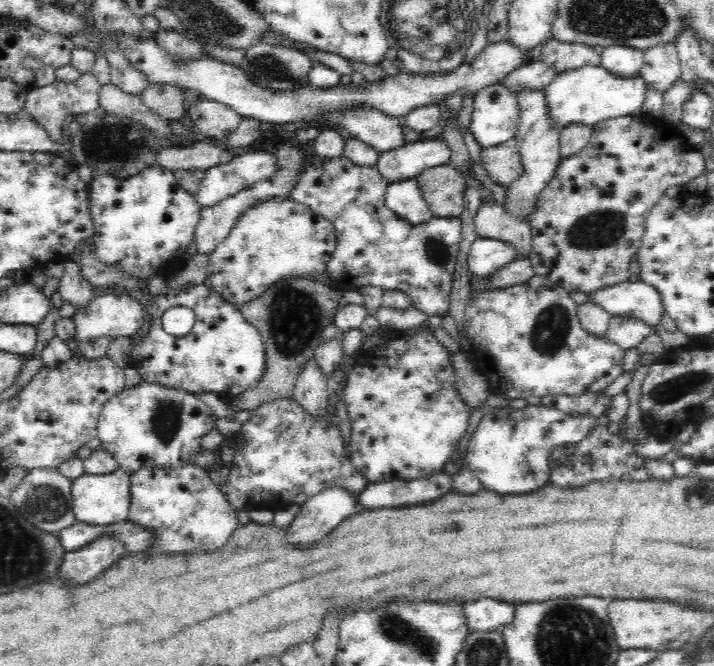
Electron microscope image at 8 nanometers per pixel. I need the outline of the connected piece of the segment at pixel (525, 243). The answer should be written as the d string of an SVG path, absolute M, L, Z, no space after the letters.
M482 202L474 218L475 231L484 238L500 239L517 250L517 260L529 258L533 247L531 226L496 202Z

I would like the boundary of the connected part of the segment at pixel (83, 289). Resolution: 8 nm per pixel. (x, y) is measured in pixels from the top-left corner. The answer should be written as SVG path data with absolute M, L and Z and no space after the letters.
M75 252L68 253L62 263L64 264L64 272L57 297L68 300L70 304L74 304L75 308L82 308L88 304L88 300L94 295L93 286L86 278L82 276L80 262L73 259Z

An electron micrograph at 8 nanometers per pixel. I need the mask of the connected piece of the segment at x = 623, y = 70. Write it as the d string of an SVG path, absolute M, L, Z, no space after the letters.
M608 46L601 55L601 66L616 77L632 78L639 75L644 50L628 46Z

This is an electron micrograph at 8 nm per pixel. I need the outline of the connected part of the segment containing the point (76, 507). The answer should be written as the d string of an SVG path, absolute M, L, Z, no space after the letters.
M119 469L112 472L112 474L82 474L79 478L72 480L72 512L77 522L90 526L110 527L129 521L130 476L129 472Z

